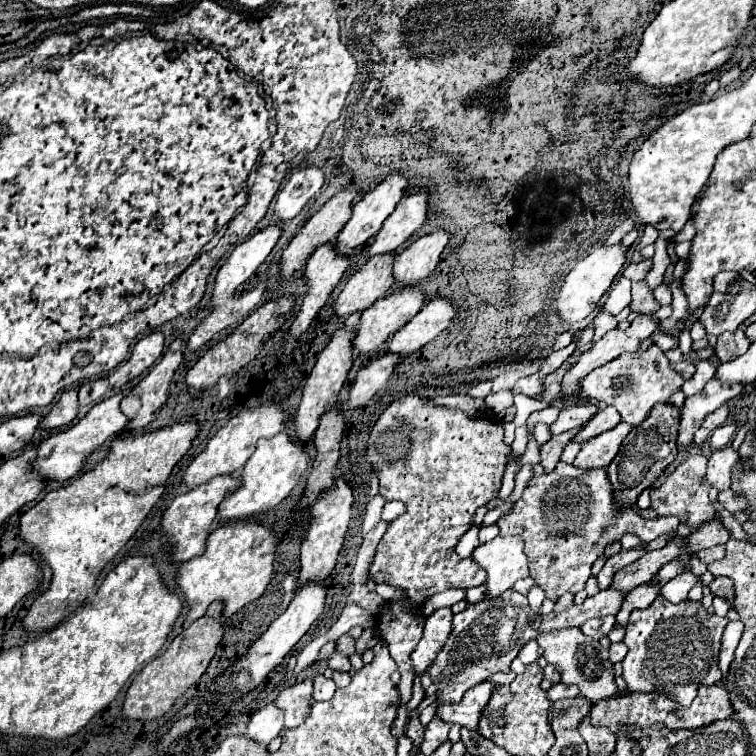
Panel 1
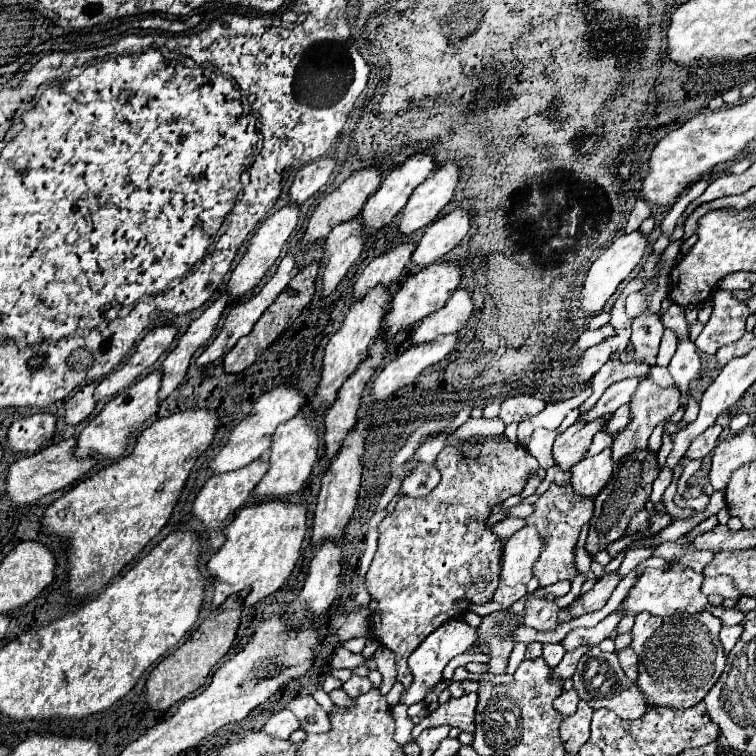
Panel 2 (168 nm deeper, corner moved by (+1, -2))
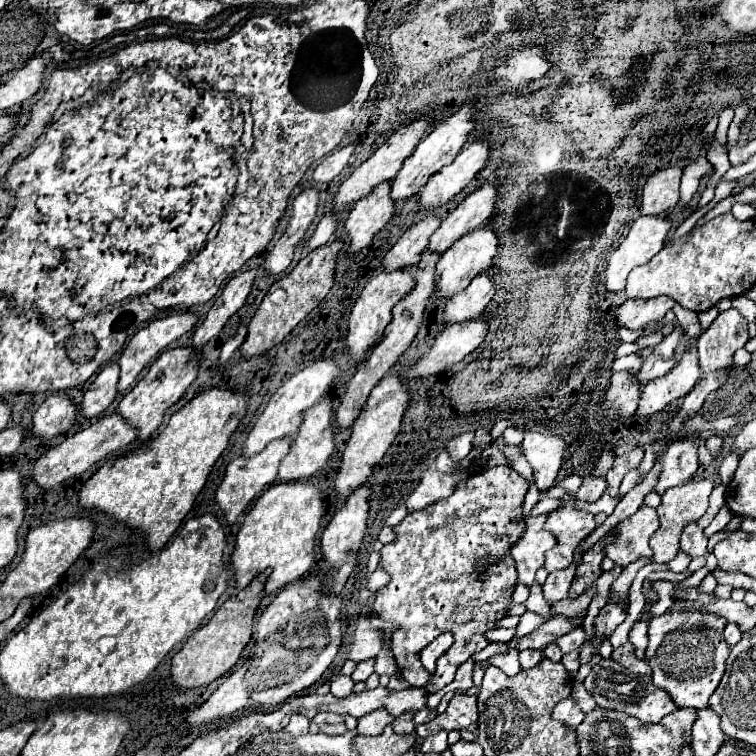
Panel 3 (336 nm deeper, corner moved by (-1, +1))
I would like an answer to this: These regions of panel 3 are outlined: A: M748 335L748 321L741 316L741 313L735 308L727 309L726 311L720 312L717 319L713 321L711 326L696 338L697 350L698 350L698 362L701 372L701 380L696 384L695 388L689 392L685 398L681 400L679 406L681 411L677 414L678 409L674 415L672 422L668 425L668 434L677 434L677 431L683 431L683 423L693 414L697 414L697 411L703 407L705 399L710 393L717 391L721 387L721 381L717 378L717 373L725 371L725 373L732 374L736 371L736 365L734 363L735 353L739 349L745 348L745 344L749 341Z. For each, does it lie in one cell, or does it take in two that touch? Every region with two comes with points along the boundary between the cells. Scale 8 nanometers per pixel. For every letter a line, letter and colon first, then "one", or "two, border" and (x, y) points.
A: one

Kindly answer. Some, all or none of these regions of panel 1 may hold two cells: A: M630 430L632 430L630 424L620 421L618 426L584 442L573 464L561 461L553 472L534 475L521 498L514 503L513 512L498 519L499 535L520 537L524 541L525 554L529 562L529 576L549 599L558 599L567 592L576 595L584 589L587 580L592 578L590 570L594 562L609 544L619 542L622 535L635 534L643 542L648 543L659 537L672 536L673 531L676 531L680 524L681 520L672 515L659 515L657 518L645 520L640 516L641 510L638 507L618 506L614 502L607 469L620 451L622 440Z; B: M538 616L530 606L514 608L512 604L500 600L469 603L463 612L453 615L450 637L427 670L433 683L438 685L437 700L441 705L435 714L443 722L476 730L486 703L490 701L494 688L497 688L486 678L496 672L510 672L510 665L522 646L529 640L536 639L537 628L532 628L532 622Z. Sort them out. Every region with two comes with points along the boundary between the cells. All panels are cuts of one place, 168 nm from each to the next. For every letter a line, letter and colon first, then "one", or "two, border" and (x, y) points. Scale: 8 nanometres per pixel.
A: two, border (572, 465), (582, 469), (592, 469), (594, 467), (606, 469)
B: two, border (485, 681), (472, 686), (457, 702), (446, 702), (441, 705)

